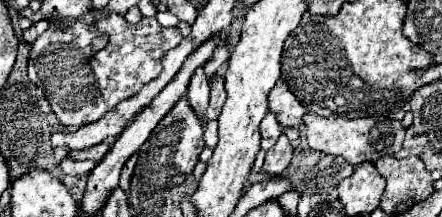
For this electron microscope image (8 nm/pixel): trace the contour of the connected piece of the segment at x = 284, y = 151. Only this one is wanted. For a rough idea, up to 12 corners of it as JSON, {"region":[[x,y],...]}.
{"region":[[285,134],[267,150],[263,170],[269,176],[285,172],[293,146]]}

